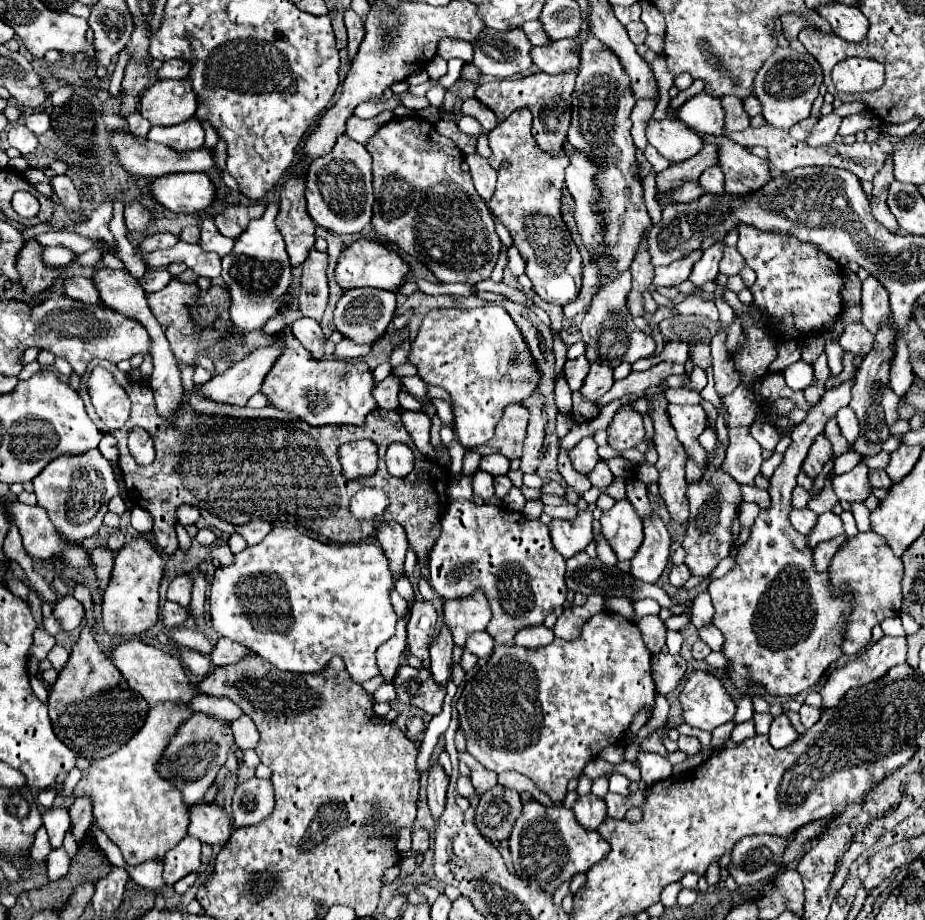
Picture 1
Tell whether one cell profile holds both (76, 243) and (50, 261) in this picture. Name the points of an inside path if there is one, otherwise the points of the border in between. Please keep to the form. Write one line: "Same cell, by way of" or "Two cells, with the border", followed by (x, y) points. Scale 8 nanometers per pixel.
Two cells, with the border (44, 248), (50, 246), (63, 246), (67, 249), (70, 249), (76, 256)

